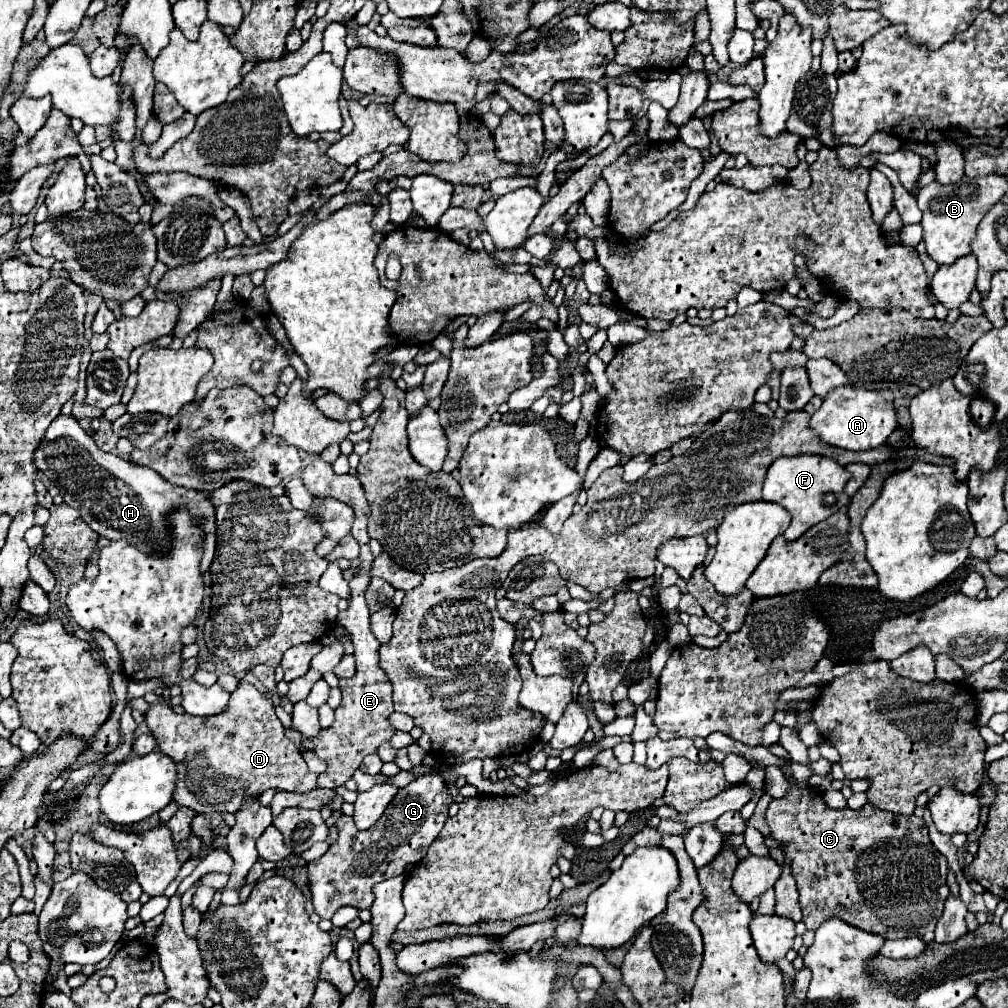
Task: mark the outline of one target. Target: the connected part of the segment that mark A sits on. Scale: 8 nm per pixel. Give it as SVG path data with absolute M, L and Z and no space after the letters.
M840 386L830 390L822 406L812 414L810 428L820 436L822 442L830 446L862 452L886 444L888 436L898 428L898 420L894 406L886 404L886 400L878 396L878 392L856 386Z

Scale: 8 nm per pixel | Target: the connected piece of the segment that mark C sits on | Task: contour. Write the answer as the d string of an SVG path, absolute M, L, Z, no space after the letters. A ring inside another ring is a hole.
M780 766L790 788L786 796L772 798L766 808L766 822L770 826L770 836L782 844L780 850L790 862L792 876L800 892L800 908L808 930L816 930L824 918L838 916L844 922L880 934L882 938L922 938L926 944L934 940L934 926L944 910L946 896L950 894L946 884L948 864L946 858L932 846L928 828L918 816L898 816L864 804L860 810L828 808L820 794L810 794L810 790L796 788L796 778L790 772L790 766ZM878 848L878 854L866 854L868 850Z

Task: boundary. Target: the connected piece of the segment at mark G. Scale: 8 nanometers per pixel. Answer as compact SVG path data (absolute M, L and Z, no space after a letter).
M434 774L416 778L408 786L400 788L380 820L364 832L356 830L350 816L338 818L338 840L330 844L328 852L318 858L318 862L308 862L308 884L316 914L330 920L342 906L368 910L374 902L372 886L376 882L404 874L408 864L416 864L420 858L424 858L428 846L442 830L452 802L454 800L444 778Z

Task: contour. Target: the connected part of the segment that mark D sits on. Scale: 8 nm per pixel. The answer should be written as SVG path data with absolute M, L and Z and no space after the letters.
M240 682L230 696L228 710L218 716L192 716L176 714L166 704L152 704L146 712L146 724L154 738L158 740L160 752L168 754L176 764L176 788L174 800L180 806L192 808L196 814L208 812L236 812L246 798L256 798L268 788L286 790L286 792L308 792L316 788L318 774L306 768L306 762L300 750L284 736L284 726L274 714L274 704L258 692L252 684Z

